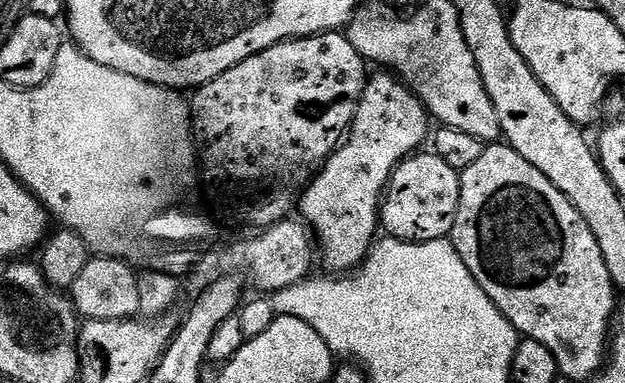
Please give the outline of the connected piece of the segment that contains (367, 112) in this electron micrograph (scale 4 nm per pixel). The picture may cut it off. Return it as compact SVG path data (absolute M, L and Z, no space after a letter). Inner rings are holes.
M376 73L364 86L344 141L313 173L298 198L299 217L314 235L319 261L320 258L324 261L328 272L355 271L367 258L378 238L380 204L388 181L397 166L417 153L430 138L430 115L419 98L395 74Z

